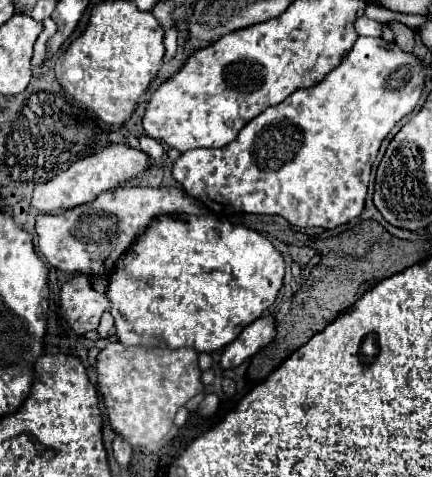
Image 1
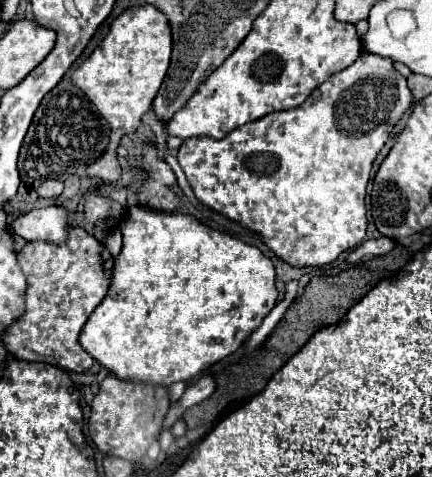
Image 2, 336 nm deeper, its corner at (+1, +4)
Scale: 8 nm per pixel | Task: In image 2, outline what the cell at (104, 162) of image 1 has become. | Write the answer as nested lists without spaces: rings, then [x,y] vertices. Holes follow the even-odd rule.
[[[45,180],[39,186],[39,196],[41,198],[53,198],[53,196],[59,196],[59,194],[61,194],[61,182],[59,180]]]

